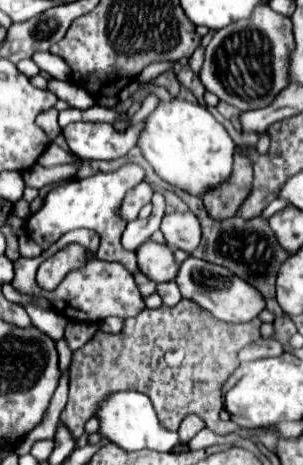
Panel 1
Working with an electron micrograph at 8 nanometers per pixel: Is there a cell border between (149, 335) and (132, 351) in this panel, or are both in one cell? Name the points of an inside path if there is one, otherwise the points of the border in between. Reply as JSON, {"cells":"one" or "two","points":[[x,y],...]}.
{"cells":"one","points":[[146,347]]}

